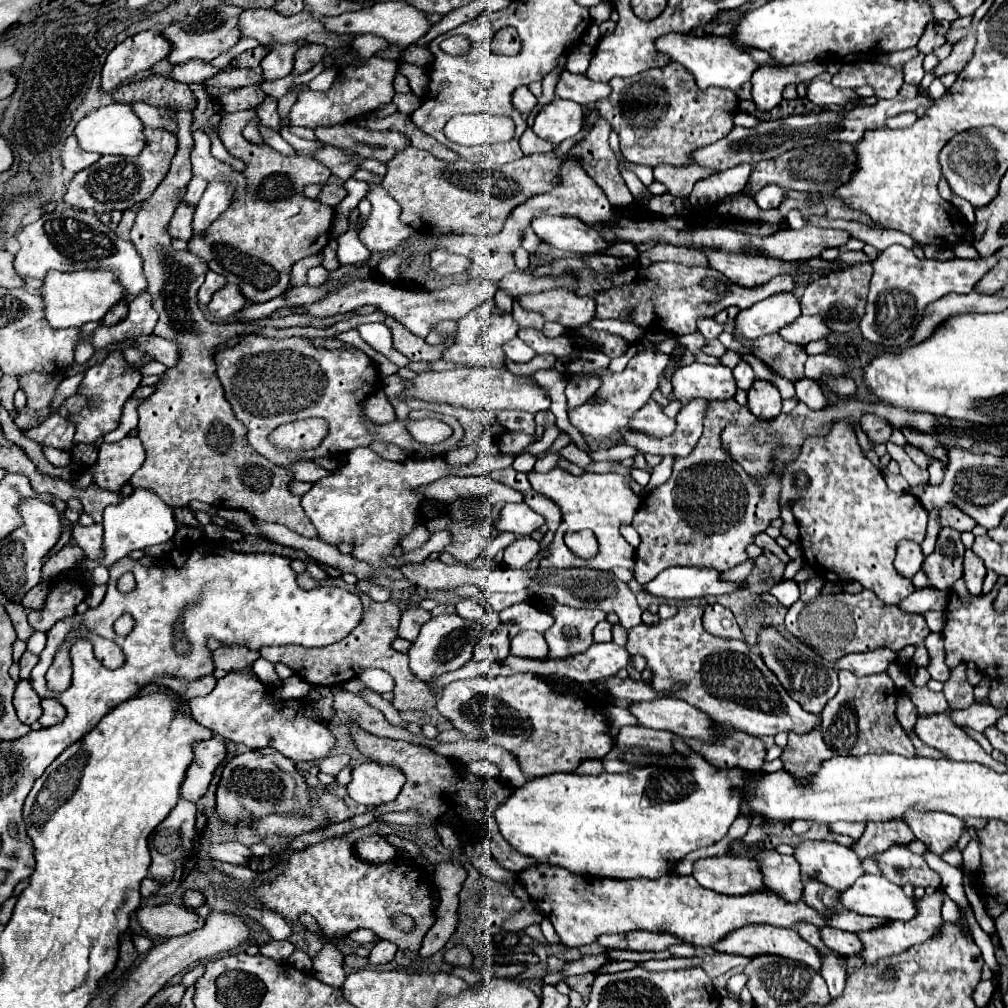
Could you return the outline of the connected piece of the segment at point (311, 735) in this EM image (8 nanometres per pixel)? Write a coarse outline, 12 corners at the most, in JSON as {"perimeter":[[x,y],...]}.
{"perimeter":[[251,670],[189,700],[199,724],[293,762],[335,738],[299,700],[269,700]]}

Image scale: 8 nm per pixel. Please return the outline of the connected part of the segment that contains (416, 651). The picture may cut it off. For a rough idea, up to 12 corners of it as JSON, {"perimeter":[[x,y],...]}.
{"perimeter":[[431,618],[411,644],[409,668],[431,682],[471,660],[483,626]]}

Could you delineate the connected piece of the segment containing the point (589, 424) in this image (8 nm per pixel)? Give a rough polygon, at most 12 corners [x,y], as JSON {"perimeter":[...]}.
{"perimeter":[[643,348],[619,374],[597,370],[597,404],[569,422],[597,442],[621,432],[657,390],[667,354]]}

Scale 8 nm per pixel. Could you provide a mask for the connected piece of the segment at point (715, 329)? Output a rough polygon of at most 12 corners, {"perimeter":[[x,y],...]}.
{"perimeter":[[701,318],[697,328],[707,340],[723,332],[713,318]]}

